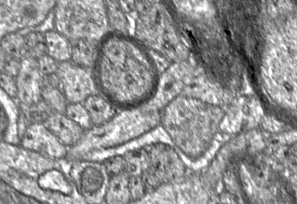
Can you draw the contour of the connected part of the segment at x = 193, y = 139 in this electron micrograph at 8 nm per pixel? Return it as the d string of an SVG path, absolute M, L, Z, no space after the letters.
M178 95L161 111L161 125L191 158L198 158L209 147L211 123L208 104L185 95Z

